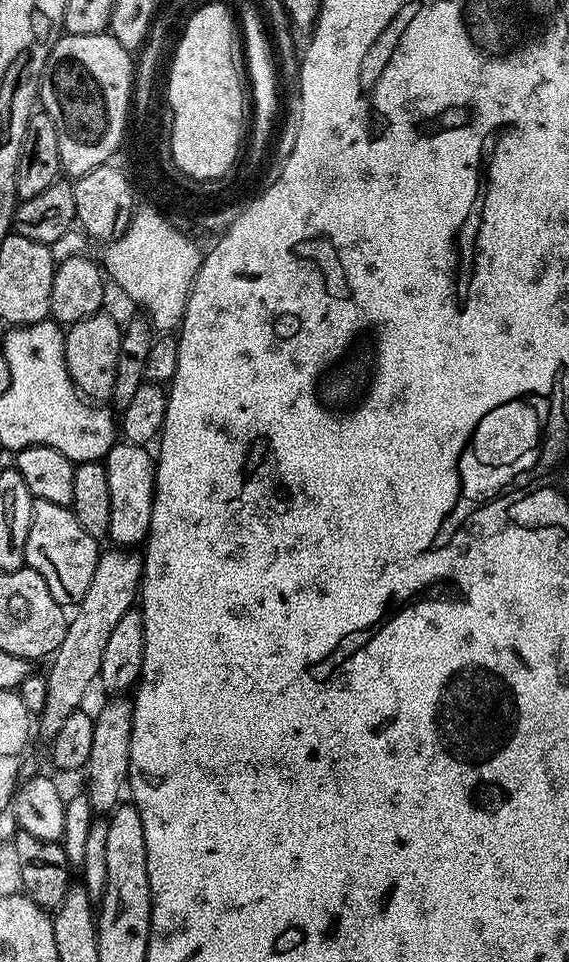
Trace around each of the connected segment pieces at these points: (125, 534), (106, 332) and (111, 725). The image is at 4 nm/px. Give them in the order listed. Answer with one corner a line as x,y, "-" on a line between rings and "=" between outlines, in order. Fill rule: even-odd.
117,442
103,459
106,478
110,481
110,530
108,536
116,546
143,545
148,539
152,507
156,497
157,461
143,444
=
101,310
82,322
67,325
64,333
64,361
80,395
92,402
112,399
114,378
118,378
118,350
122,328
=
120,694
109,704
100,708
100,713
94,716
94,739
90,746
90,758
86,765
86,795
88,804
92,807
93,813
108,814
112,809
121,803
120,791
125,791
128,782
128,767
130,766
130,734
132,733
132,710
133,701
127,695

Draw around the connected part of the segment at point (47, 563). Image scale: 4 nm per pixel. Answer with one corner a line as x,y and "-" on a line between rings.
33,499
24,563
38,574
42,574
46,586
50,586
50,594
54,594
61,606
79,604
86,590
90,590
90,582
94,578
101,551
97,540
86,534
82,526
78,526
78,518
74,518
71,507

